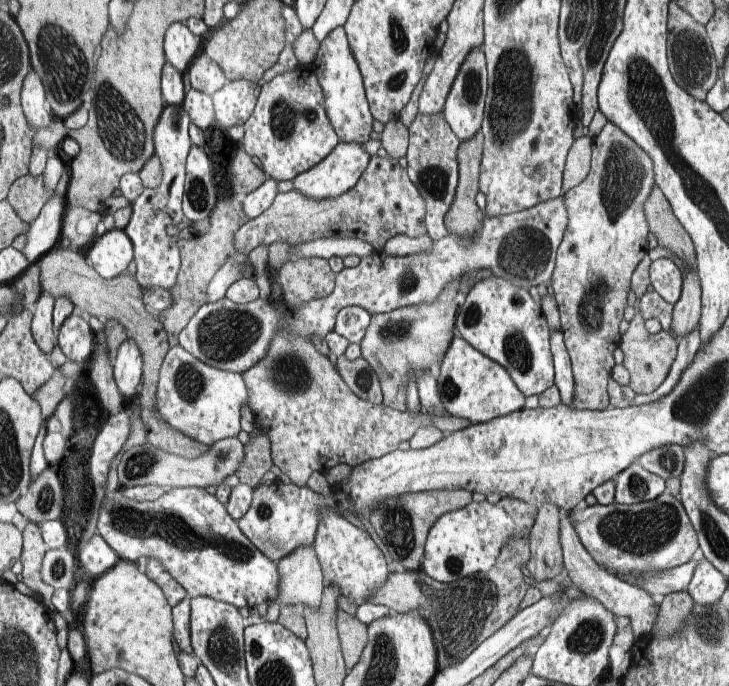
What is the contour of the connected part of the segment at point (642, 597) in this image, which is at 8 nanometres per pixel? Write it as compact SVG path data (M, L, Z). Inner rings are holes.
M560 510L560 543L563 550L564 566L568 570L573 584L586 596L599 599L609 611L612 611L612 614L630 618L630 626L634 631L635 638L647 636L658 618L660 606L656 604L649 592L610 574L588 554L576 534L576 529L570 520L569 510Z

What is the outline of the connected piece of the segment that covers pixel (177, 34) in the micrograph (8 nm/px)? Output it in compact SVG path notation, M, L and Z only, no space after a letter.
M176 22L166 31L163 47L165 58L176 70L183 74L202 48L204 38L190 32L185 23Z

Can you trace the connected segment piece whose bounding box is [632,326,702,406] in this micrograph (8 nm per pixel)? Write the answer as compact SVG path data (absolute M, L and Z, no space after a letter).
M696 326L696 330L692 330L690 334L682 336L679 342L678 356L675 358L674 364L671 366L671 372L668 373L667 380L659 386L652 394L637 394L632 400L632 405L648 404L648 402L656 402L660 398L664 398L666 394L670 394L674 390L680 376L684 374L684 368L690 366L690 362L694 360L696 352L701 348L702 338L700 338L700 326Z

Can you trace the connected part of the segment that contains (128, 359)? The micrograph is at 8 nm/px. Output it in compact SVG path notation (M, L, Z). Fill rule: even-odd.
M126 338L113 359L114 380L118 390L126 398L127 403L132 402L140 391L140 381L143 375L143 360L140 348L136 346L136 340Z

